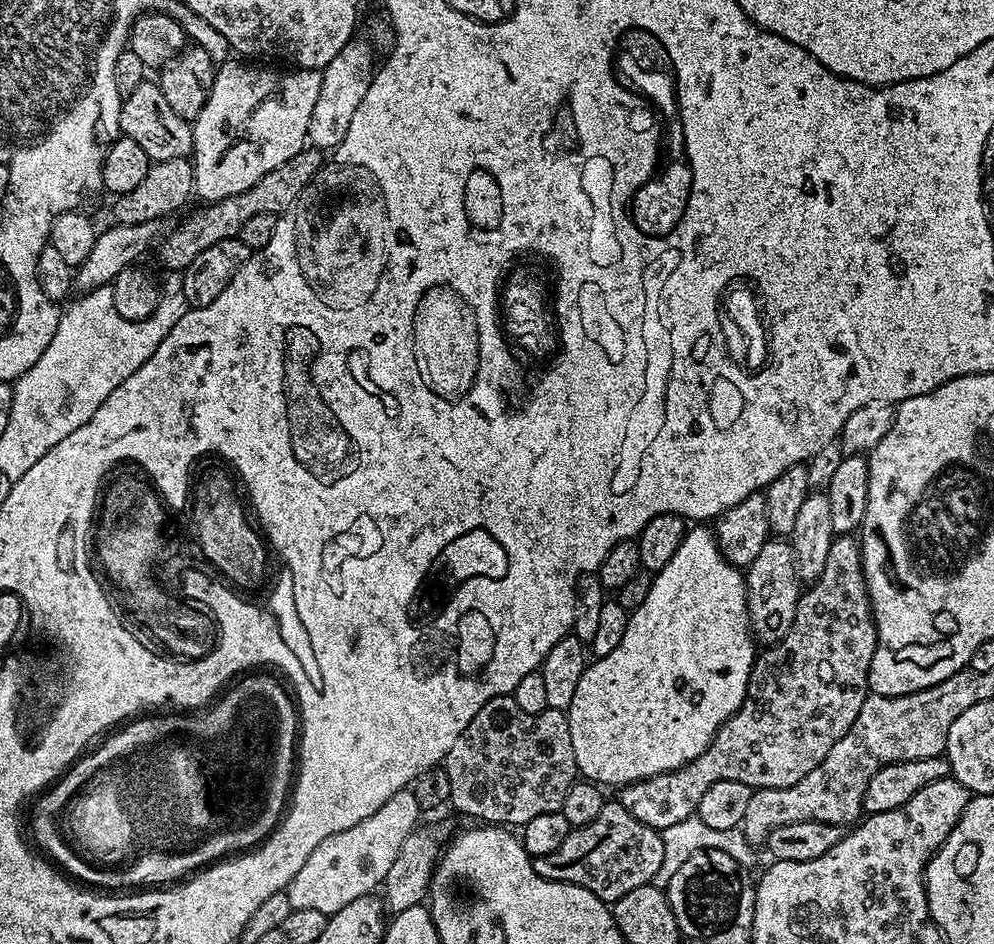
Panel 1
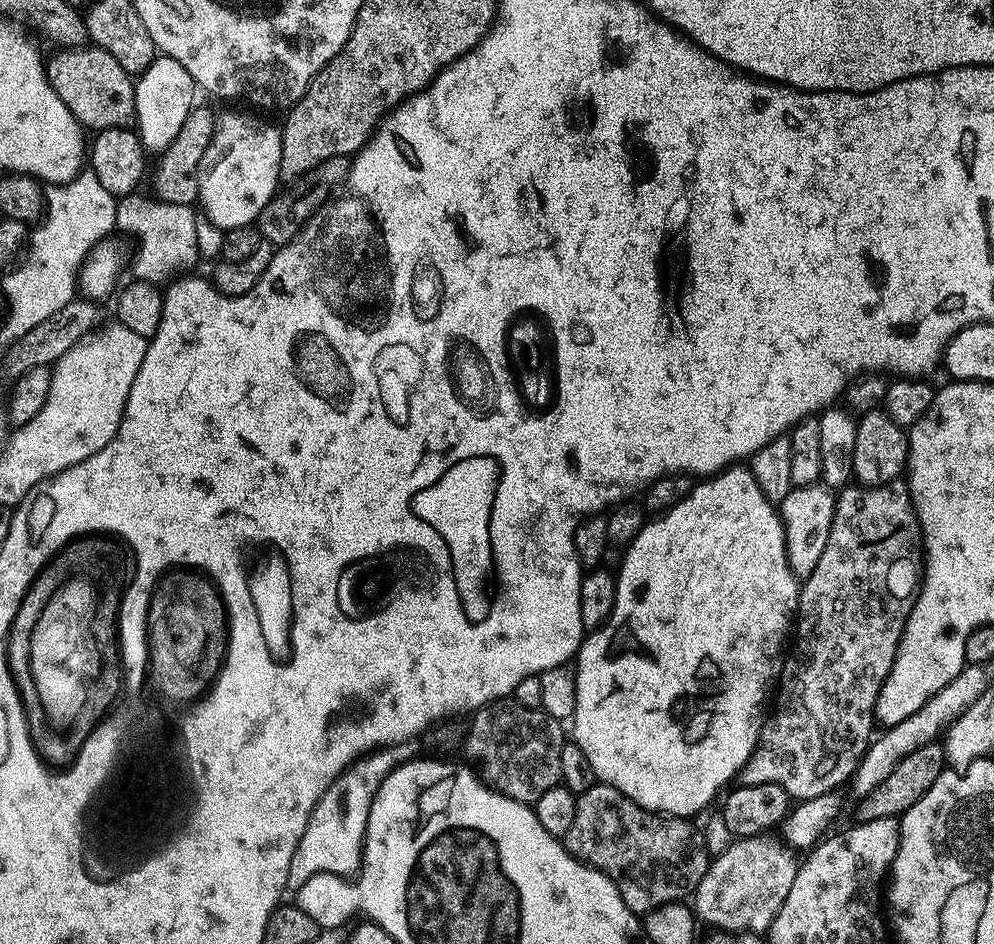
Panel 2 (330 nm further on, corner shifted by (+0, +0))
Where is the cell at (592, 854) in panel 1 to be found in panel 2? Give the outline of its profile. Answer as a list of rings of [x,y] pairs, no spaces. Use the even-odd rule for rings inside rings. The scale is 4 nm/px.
[[[597,782],[590,790],[579,793],[576,797],[574,823],[562,838],[562,843],[569,854],[583,860],[592,868],[606,873],[610,879],[620,885],[622,902],[631,912],[647,914],[658,906],[675,904],[691,897],[702,882],[710,863],[710,855],[705,844],[705,837],[692,825],[691,819],[683,816],[665,816],[650,812],[638,806],[626,794],[614,786]]]

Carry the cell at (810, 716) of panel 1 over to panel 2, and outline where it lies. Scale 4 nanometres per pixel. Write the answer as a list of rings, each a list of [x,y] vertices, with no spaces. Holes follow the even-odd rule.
[[[897,478],[888,484],[874,484],[871,486],[848,486],[836,497],[836,513],[830,526],[830,538],[826,538],[826,550],[822,550],[822,558],[818,558],[818,566],[808,576],[803,577],[800,586],[800,607],[798,619],[794,624],[794,640],[796,645],[791,645],[787,653],[784,668],[780,671],[778,691],[774,696],[776,709],[771,709],[770,715],[765,719],[764,727],[760,730],[760,737],[752,756],[738,773],[740,784],[777,784],[782,790],[788,792],[793,801],[799,802],[818,798],[827,792],[835,793],[839,784],[847,785],[853,779],[856,768],[864,753],[870,747],[868,735],[874,725],[876,699],[884,685],[884,679],[890,674],[894,666],[896,651],[900,645],[900,635],[904,633],[906,622],[912,613],[916,601],[917,591],[922,583],[922,565],[924,562],[924,537],[920,531],[920,523],[912,505],[912,495],[908,492],[908,485],[903,479]]]

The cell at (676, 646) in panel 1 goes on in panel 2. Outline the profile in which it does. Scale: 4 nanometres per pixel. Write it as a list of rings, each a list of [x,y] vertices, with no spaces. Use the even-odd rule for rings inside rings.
[[[729,466],[707,478],[701,479],[699,483],[693,487],[692,492],[686,498],[682,498],[675,506],[673,506],[673,508],[668,509],[667,512],[659,513],[655,518],[649,519],[647,523],[645,523],[644,527],[637,533],[632,542],[623,549],[624,561],[620,564],[620,572],[617,571],[615,573],[616,597],[614,598],[614,606],[612,607],[611,614],[608,615],[607,620],[605,620],[599,628],[593,628],[585,635],[584,639],[581,640],[579,649],[574,657],[578,702],[576,703],[574,723],[571,725],[571,727],[573,726],[572,732],[570,728],[571,739],[578,746],[582,746],[582,750],[586,754],[590,766],[594,766],[594,774],[599,783],[614,786],[619,792],[626,794],[626,798],[630,798],[638,806],[642,806],[650,812],[663,814],[665,816],[683,816],[685,818],[695,817],[695,812],[702,811],[716,795],[719,797],[721,793],[737,779],[740,769],[743,768],[744,764],[752,756],[752,752],[756,749],[756,743],[760,737],[760,730],[764,727],[766,719],[766,708],[764,712],[764,703],[766,703],[767,700],[769,703],[770,693],[773,691],[774,685],[779,681],[780,671],[784,668],[784,655],[786,652],[786,644],[784,648],[784,639],[786,639],[787,636],[789,639],[790,633],[794,628],[794,617],[797,615],[800,607],[801,581],[792,573],[792,567],[788,561],[786,542],[784,541],[784,522],[780,518],[779,511],[777,511],[774,505],[772,505],[762,494],[762,490],[758,486],[758,482],[752,477],[751,471],[749,471],[747,467],[740,467],[744,466]]]

